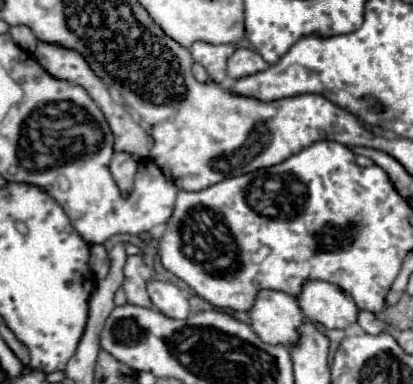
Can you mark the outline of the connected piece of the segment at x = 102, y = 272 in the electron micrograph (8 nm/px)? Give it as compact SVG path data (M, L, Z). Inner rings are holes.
M93 245L91 247L89 267L91 267L91 271L95 273L97 279L103 279L109 273L109 255L107 255L103 245Z

